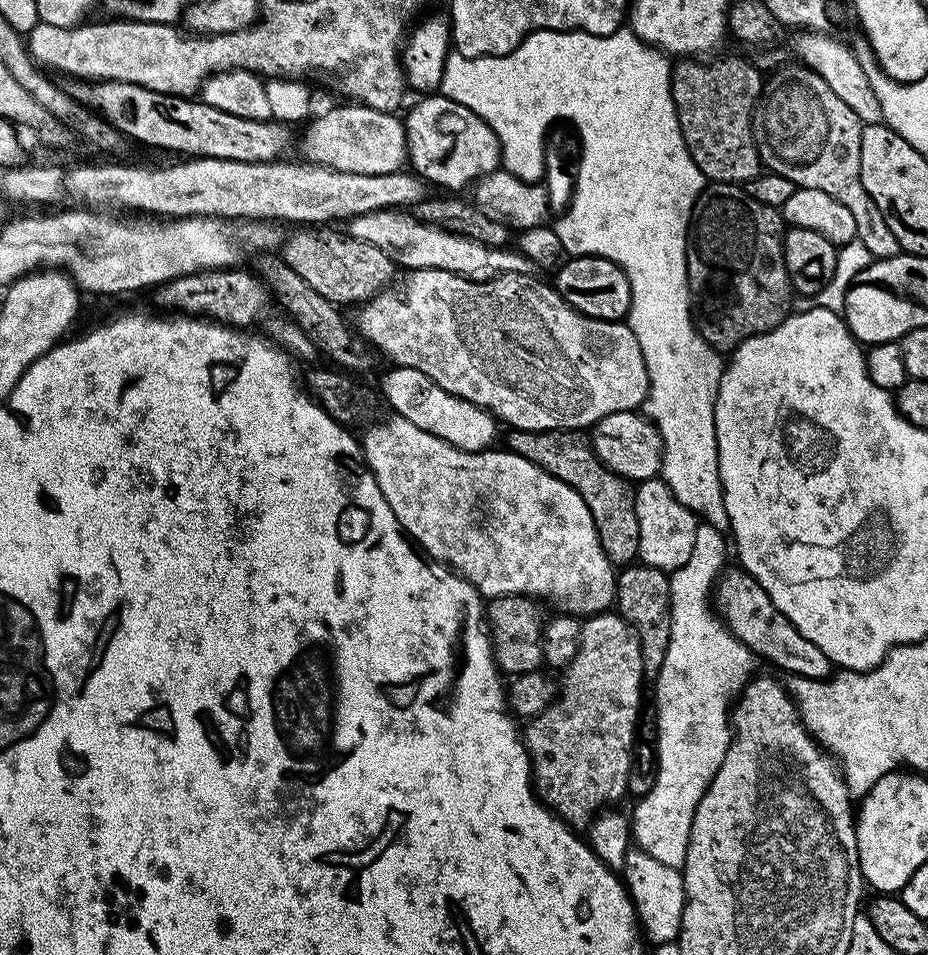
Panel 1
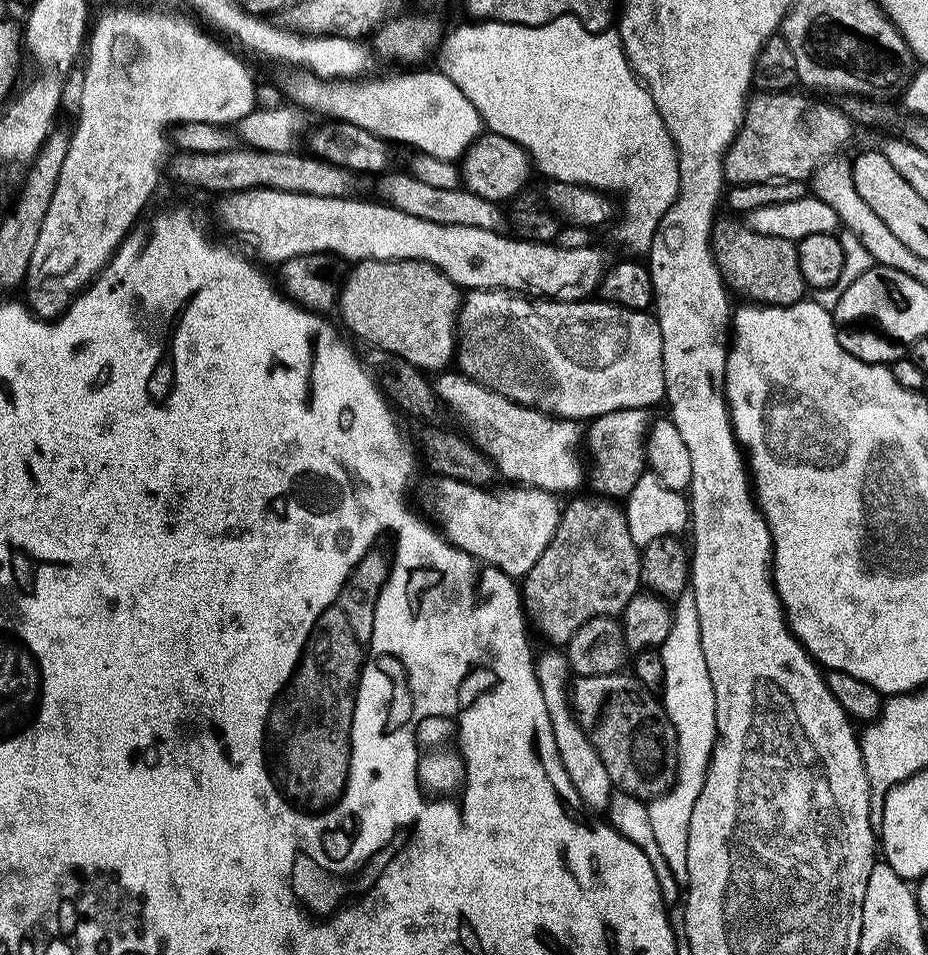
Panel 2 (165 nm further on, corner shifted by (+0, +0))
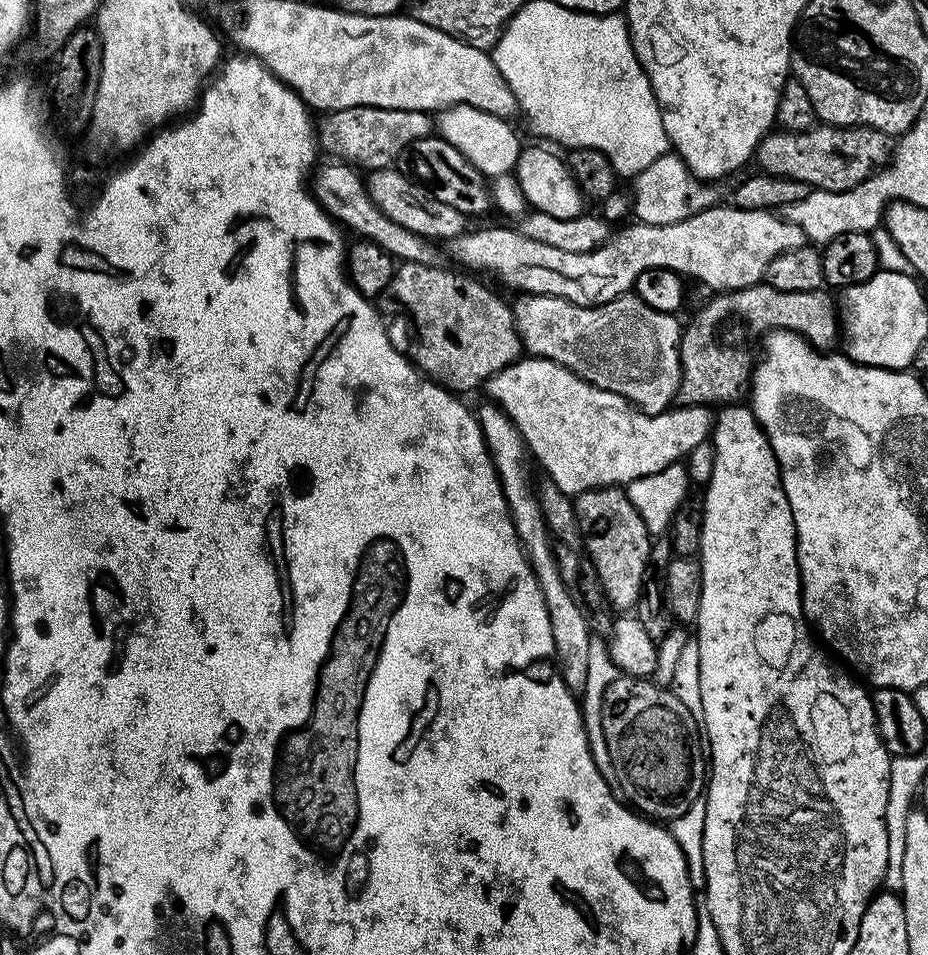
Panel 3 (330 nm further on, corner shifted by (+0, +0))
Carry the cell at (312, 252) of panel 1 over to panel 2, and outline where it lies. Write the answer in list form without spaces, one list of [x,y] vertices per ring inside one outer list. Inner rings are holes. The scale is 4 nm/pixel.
[[[362,260],[353,263],[351,268],[352,273],[343,277],[338,297],[338,313],[344,319],[343,327],[358,339],[365,340],[373,349],[405,359],[425,374],[445,371],[453,363],[458,347],[462,292],[453,280],[425,260]]]

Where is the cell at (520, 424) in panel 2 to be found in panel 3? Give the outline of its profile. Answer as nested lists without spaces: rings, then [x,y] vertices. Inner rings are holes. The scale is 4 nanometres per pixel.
[[[528,356],[516,361],[515,364],[506,366],[498,374],[494,374],[489,378],[486,385],[488,391],[487,399],[493,404],[497,404],[506,415],[512,419],[514,426],[522,434],[525,449],[534,457],[534,460],[545,468],[547,479],[553,480],[558,489],[567,493],[569,496],[577,496],[583,492],[588,492],[592,488],[617,487],[626,486],[634,478],[646,478],[646,474],[658,474],[658,470],[666,470],[666,466],[671,464],[679,464],[694,450],[694,446],[705,443],[709,439],[714,416],[707,407],[697,406],[695,408],[681,408],[679,406],[669,407],[666,412],[650,413],[645,412],[643,408],[637,408],[629,403],[628,400],[616,395],[612,391],[602,390],[593,384],[587,383],[585,380],[578,378],[572,371],[566,370],[566,366],[562,366],[553,360],[547,360],[541,356]]]

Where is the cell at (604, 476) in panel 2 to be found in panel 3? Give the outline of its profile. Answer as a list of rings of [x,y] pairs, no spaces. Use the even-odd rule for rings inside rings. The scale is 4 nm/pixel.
[[[766,282],[749,288],[739,288],[733,292],[717,291],[713,300],[708,300],[700,308],[700,313],[689,324],[683,325],[680,334],[680,385],[676,391],[675,403],[681,408],[697,406],[727,406],[743,401],[750,392],[750,381],[754,367],[752,343],[772,331],[773,328],[785,328],[797,332],[814,348],[828,350],[838,340],[838,304],[833,293],[828,290],[798,290],[787,292],[778,290]]]

